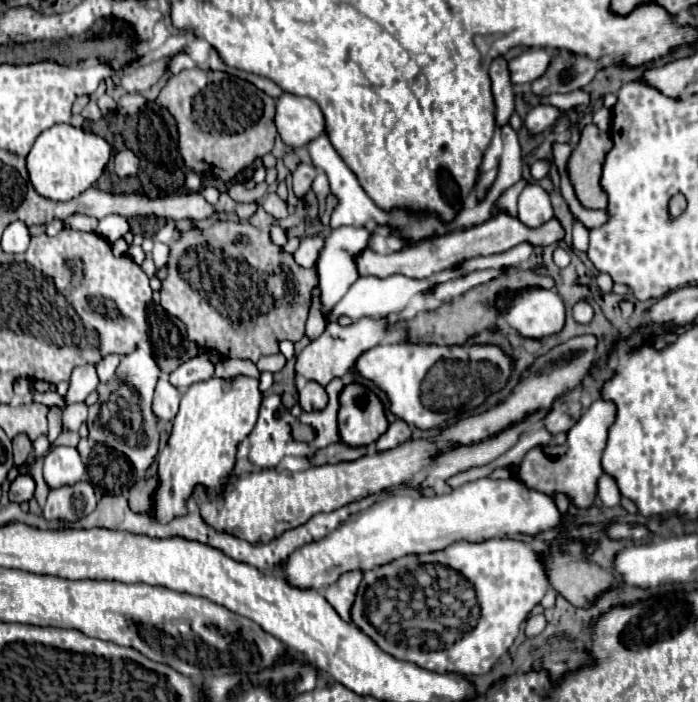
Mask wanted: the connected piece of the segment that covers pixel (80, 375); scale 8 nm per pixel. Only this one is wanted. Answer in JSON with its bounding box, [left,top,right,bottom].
[63,364,99,404]

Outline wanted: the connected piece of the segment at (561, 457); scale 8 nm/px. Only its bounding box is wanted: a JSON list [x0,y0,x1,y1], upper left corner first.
[489,400,615,510]

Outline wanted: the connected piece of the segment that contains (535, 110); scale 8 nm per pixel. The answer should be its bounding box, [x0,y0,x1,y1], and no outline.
[525,104,561,134]

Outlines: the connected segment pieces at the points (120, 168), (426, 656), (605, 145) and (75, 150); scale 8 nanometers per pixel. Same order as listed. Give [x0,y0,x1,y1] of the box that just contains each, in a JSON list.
[[115,149,140,178],[351,538,549,676],[567,124,611,208],[27,124,111,200]]

